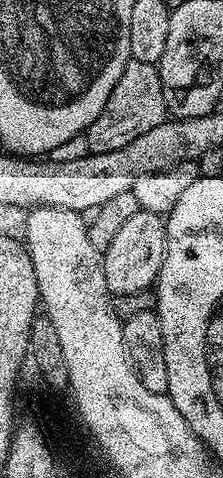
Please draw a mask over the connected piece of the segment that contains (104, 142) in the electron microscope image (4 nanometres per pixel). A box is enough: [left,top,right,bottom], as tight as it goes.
[84,61,166,153]

